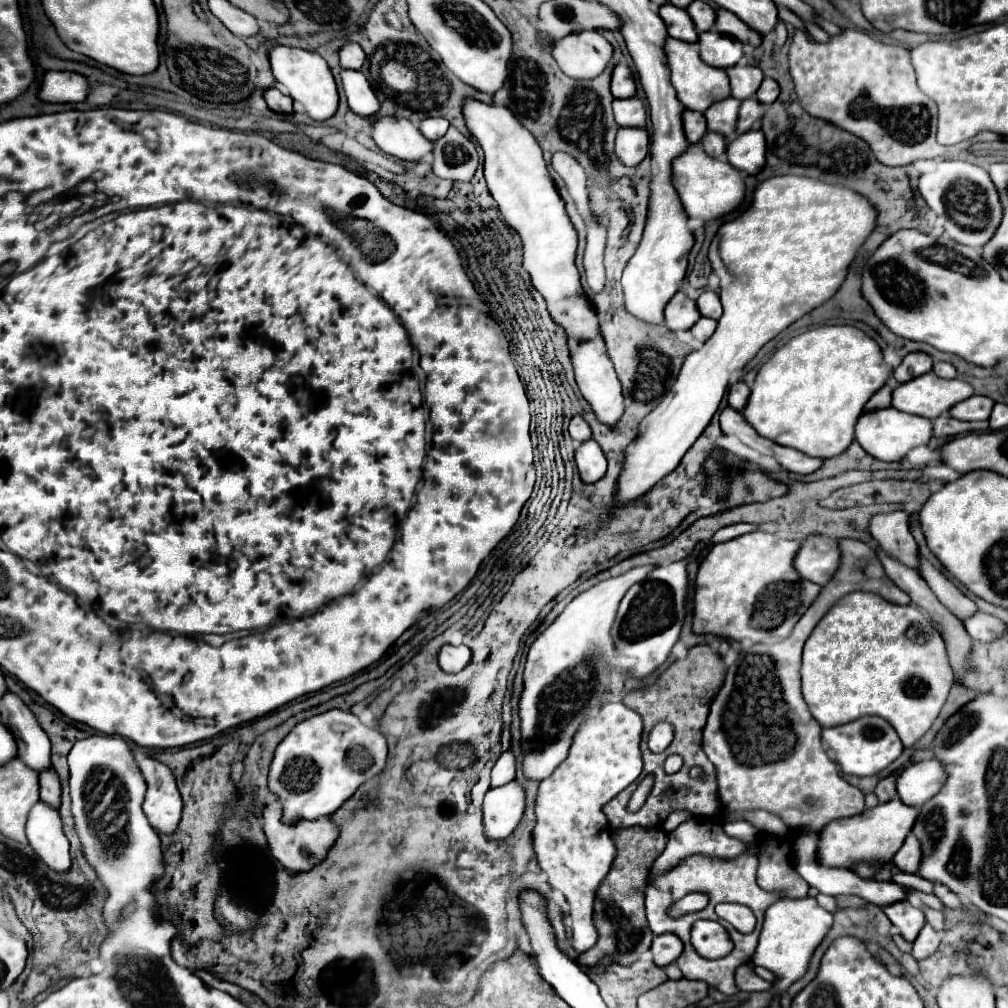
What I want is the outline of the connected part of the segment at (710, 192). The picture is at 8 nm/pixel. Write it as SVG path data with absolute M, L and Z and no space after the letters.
M689 145L687 151L683 151L679 157L675 157L675 161L671 163L671 179L673 179L673 187L687 211L689 217L699 219L699 221L709 221L713 217L721 217L729 211L733 211L745 195L745 183L743 183L743 175L739 169L735 169L731 163L723 163L719 159L707 157L707 153L703 153L701 145Z

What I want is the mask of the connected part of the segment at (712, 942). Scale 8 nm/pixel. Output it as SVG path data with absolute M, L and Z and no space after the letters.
M697 921L691 931L691 943L695 951L707 959L723 958L733 951L729 933L713 921Z

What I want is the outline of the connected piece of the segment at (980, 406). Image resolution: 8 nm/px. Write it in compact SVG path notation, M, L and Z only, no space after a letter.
M973 395L969 399L965 399L963 403L957 403L949 415L959 419L959 421L985 421L991 415L995 401L983 395Z

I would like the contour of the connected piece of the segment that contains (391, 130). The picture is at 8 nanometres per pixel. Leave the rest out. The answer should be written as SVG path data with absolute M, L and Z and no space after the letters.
M381 117L371 129L371 139L377 147L401 161L417 163L429 157L433 143L405 117Z

